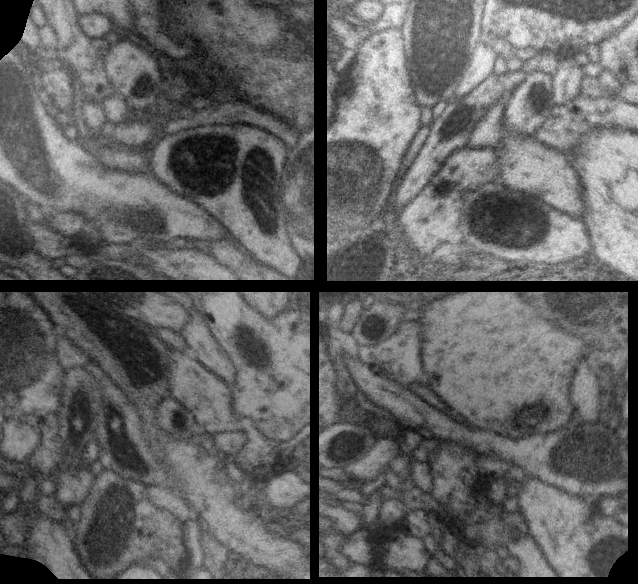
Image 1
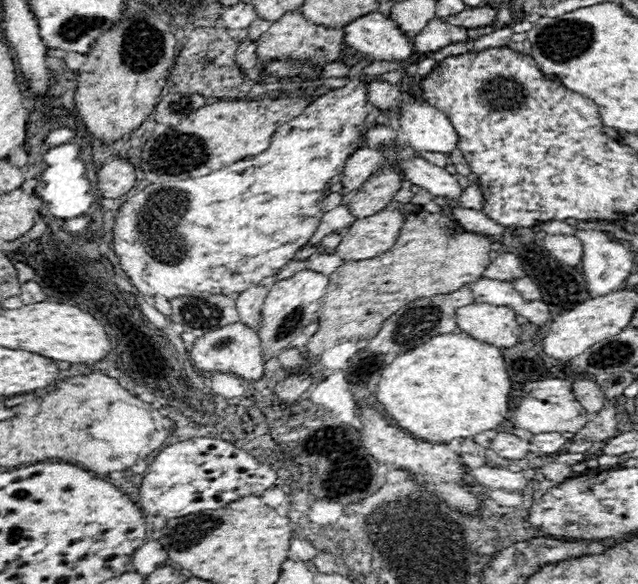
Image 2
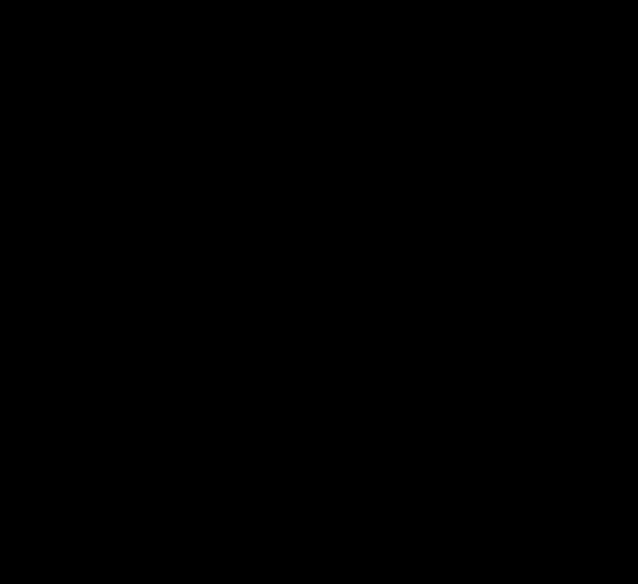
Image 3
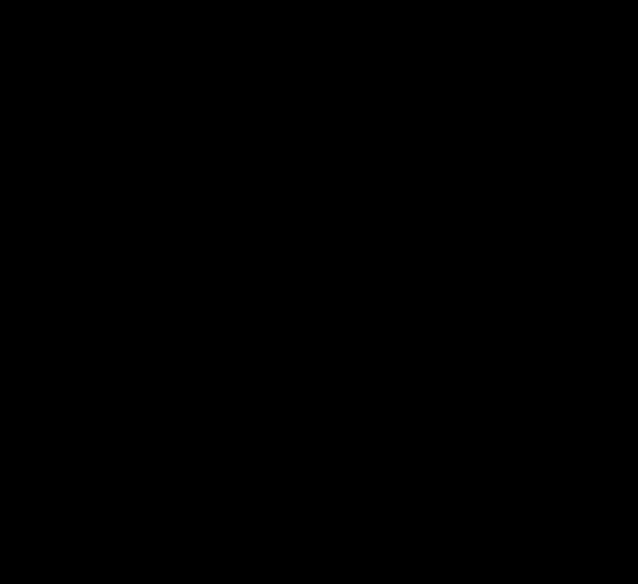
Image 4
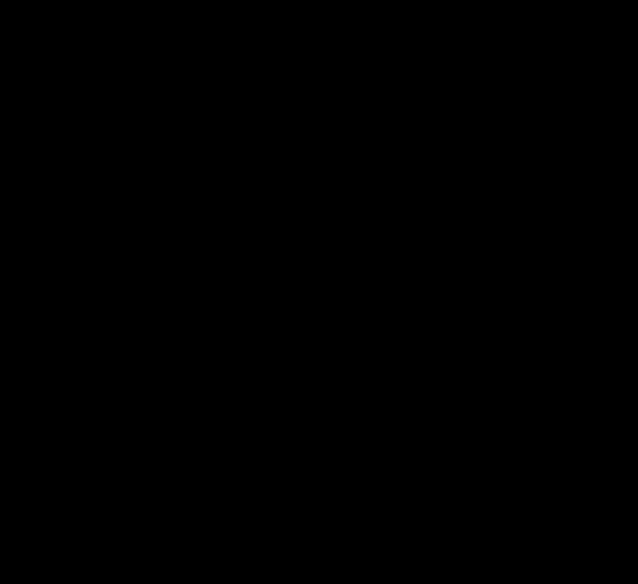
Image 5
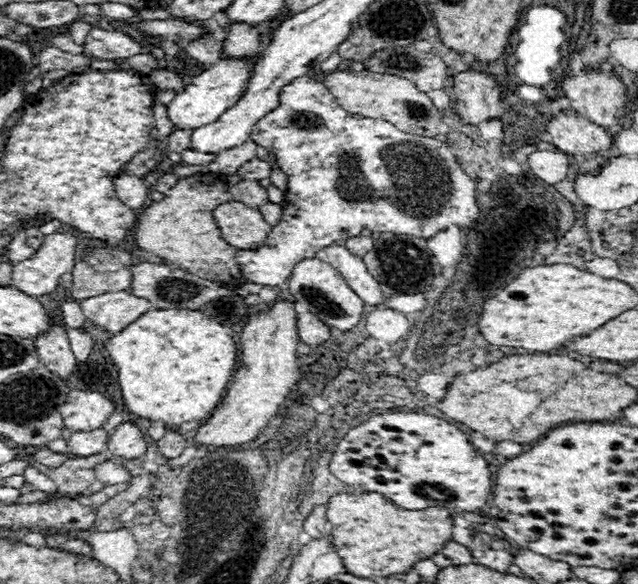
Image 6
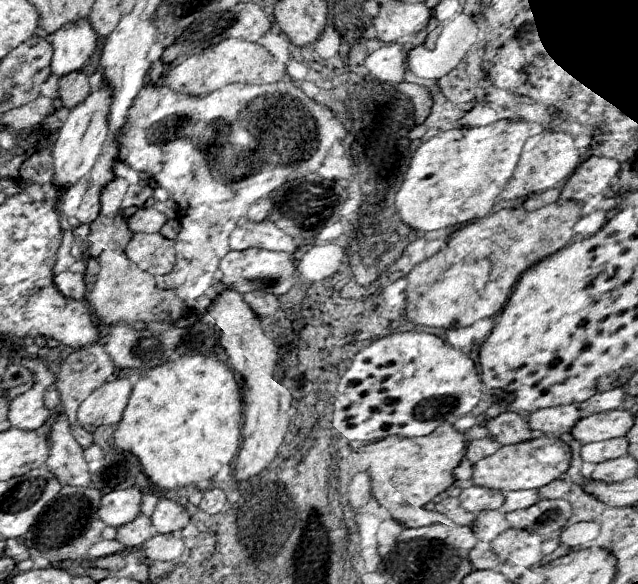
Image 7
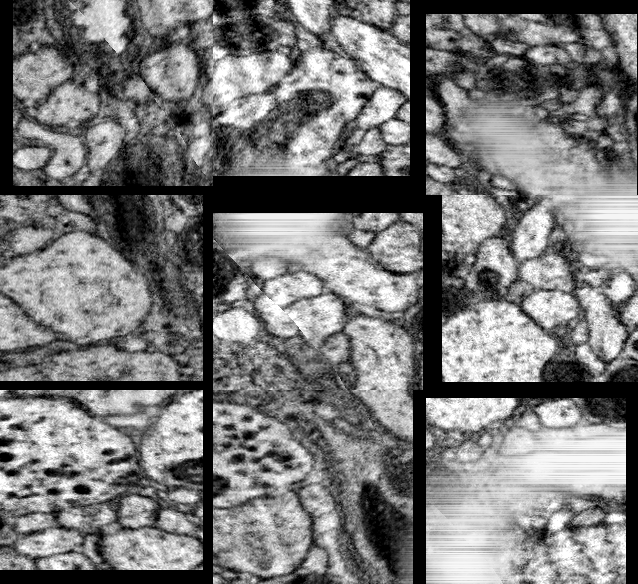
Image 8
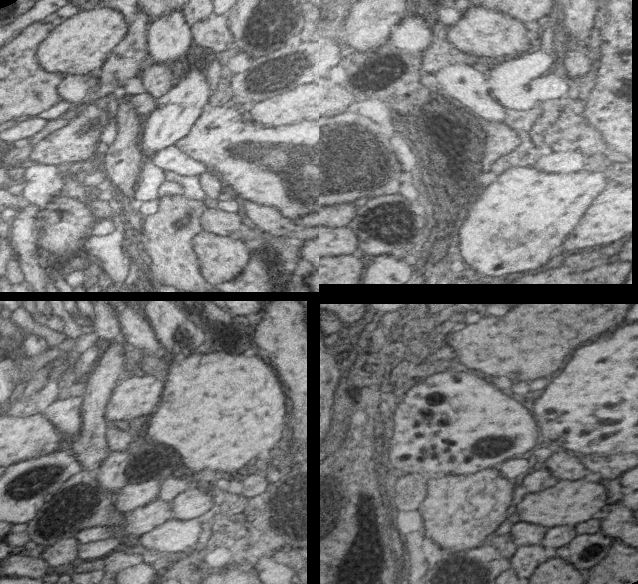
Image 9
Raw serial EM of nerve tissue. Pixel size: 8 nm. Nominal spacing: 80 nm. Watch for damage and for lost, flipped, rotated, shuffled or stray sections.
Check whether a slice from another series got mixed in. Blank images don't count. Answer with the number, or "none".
1

